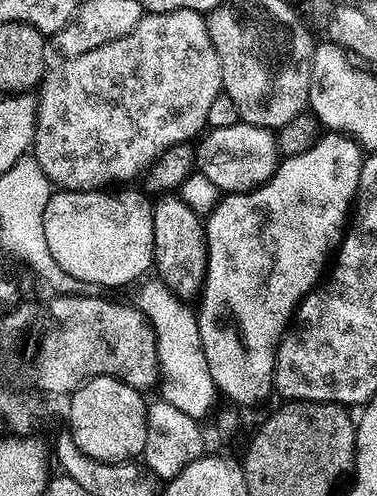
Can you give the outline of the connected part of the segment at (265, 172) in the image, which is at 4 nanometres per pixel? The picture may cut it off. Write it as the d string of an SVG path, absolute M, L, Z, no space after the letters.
M242 122L228 128L210 129L198 144L194 149L198 171L223 194L250 192L253 188L260 188L270 180L281 159L276 137L268 129Z

